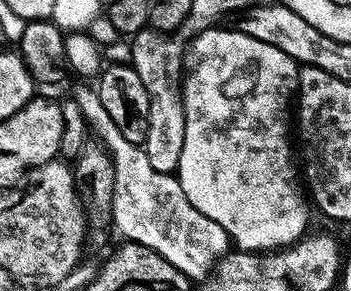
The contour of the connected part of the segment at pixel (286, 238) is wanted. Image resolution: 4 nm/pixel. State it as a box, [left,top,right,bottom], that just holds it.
[177,25,309,253]

